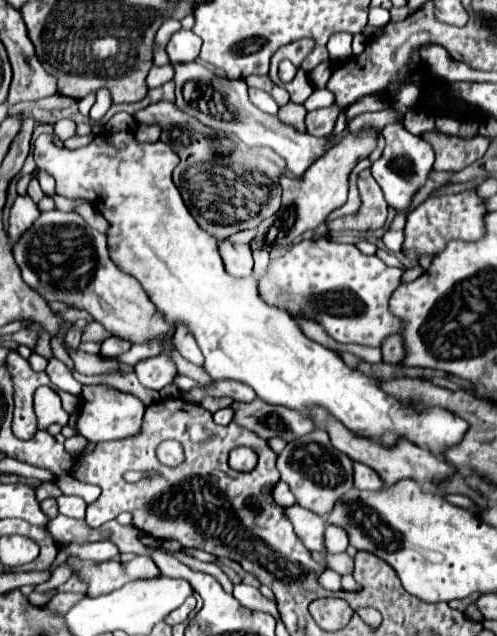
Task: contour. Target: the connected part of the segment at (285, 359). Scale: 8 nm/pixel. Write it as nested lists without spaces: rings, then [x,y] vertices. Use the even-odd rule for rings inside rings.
[[[130,131],[120,133],[100,133],[88,145],[78,149],[56,147],[48,141],[50,135],[40,135],[34,147],[34,159],[38,169],[46,169],[56,179],[56,193],[68,199],[86,199],[96,211],[104,215],[110,223],[108,227],[108,253],[112,261],[128,275],[136,277],[142,289],[148,293],[150,301],[170,323],[170,331],[176,323],[184,323],[194,335],[198,347],[206,357],[206,371],[212,379],[240,381],[256,391],[256,395],[268,403],[286,405],[296,411],[306,411],[310,405],[326,407],[340,423],[344,423],[352,433],[378,439],[384,445],[394,445],[398,437],[430,449],[434,455],[442,453],[450,445],[460,443],[468,423],[446,409],[426,409],[418,413],[414,407],[402,407],[394,397],[386,395],[380,387],[380,379],[366,377],[364,373],[350,369],[342,357],[324,345],[308,339],[298,323],[282,309],[272,309],[264,305],[256,293],[254,277],[232,277],[226,273],[222,257],[216,247],[216,239],[200,229],[196,219],[188,213],[180,191],[172,183],[172,169],[176,167],[176,153],[166,143],[142,143]]]

